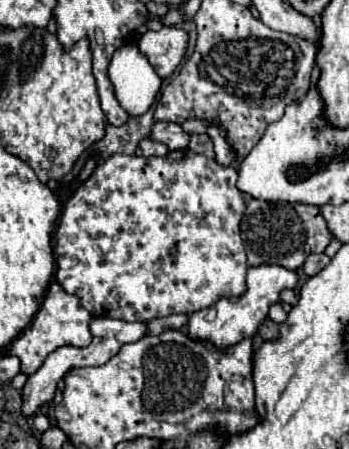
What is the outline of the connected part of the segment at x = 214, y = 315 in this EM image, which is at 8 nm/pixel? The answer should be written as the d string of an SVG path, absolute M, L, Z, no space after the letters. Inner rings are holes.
M260 265L248 269L248 289L240 297L224 297L218 303L214 303L208 309L196 311L188 317L186 323L186 335L194 341L208 341L220 349L226 349L234 343L238 343L242 337L254 337L258 331L258 325L268 315L268 305L280 301L282 289L294 289L298 281L298 275L290 269L284 269L280 265Z

